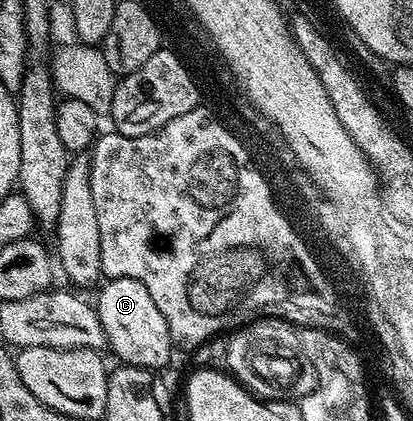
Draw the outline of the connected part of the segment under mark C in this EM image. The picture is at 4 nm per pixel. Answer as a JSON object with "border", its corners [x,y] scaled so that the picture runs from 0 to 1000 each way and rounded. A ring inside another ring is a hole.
{"border":[[[288,658],[264,660],[254,675],[235,689],[240,696],[232,732],[242,777],[252,777],[264,836],[276,836],[288,848],[283,855],[298,867],[392,881],[392,874],[412,857],[416,812],[407,767],[397,767],[397,748],[387,748],[368,701],[358,701],[358,682],[349,682],[349,672],[329,663],[291,663]]]}

